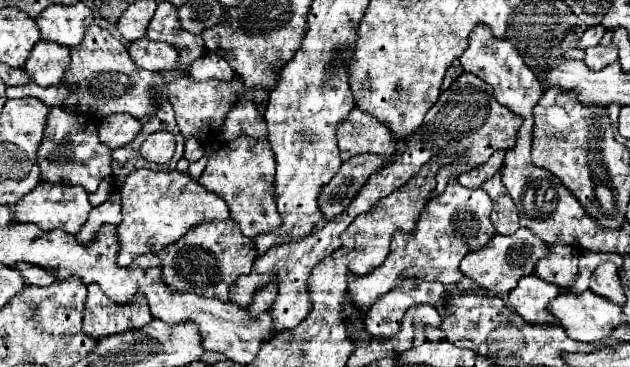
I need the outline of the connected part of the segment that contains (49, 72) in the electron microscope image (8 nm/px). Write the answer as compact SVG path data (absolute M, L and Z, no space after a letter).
M39 41L25 63L29 75L41 87L57 85L63 79L67 67L69 67L69 47L59 47L57 43L47 41Z

